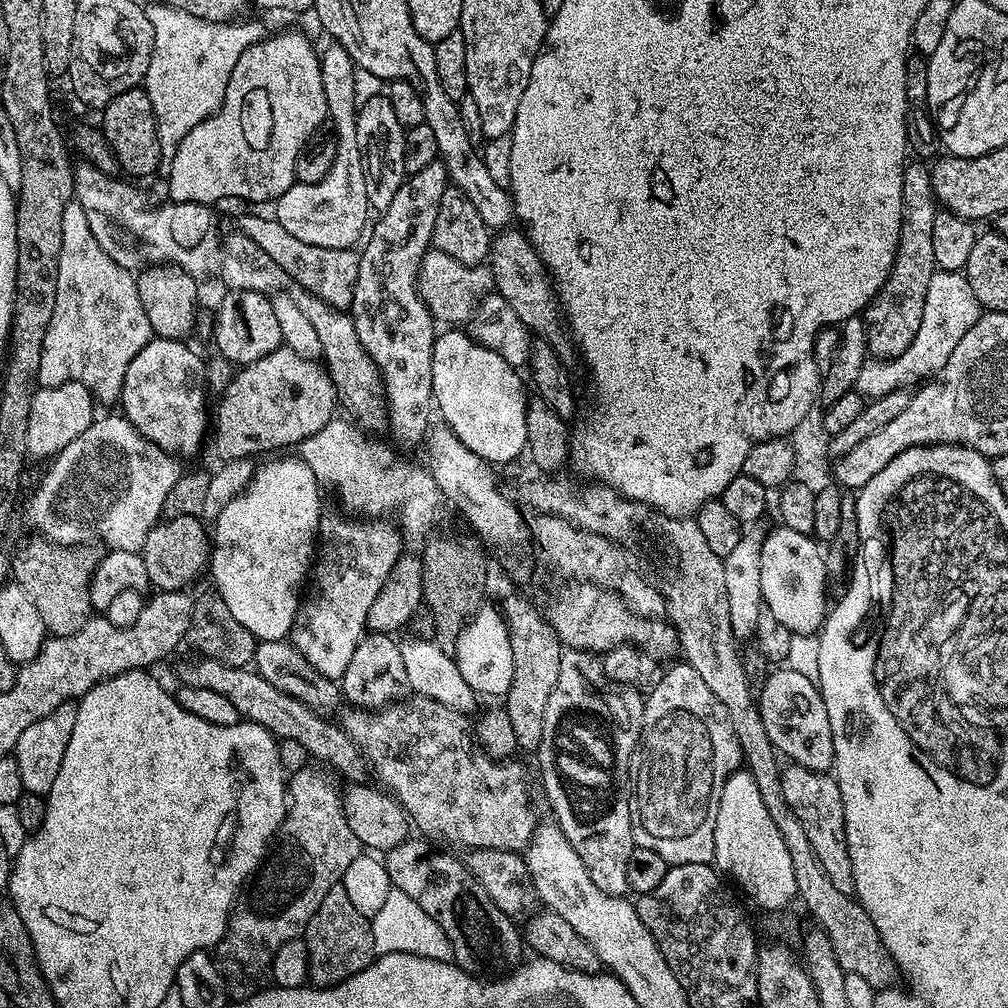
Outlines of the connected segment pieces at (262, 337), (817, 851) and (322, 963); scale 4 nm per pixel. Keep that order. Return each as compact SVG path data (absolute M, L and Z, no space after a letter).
M228 290L225 293L216 312L216 329L212 332L216 348L220 351L217 352L219 359L227 360L233 366L253 364L284 344L282 326L278 326L274 306L267 295L250 290Z
M789 763L780 777L782 794L786 802L790 802L790 810L798 814L802 822L802 830L806 830L806 838L810 838L810 846L814 846L814 854L826 870L831 884L842 894L855 897L854 866L850 866L850 850L846 846L846 822L842 810L842 794L836 785L835 775L827 771L814 772L802 765Z
M343 883L330 886L326 898L322 898L322 906L314 910L314 918L310 918L305 926L302 939L308 951L308 980L317 988L332 988L346 978L366 970L366 966L377 955L372 921L358 914L357 908L346 895Z

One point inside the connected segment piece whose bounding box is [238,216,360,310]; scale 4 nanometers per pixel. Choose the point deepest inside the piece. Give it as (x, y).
(328, 274)

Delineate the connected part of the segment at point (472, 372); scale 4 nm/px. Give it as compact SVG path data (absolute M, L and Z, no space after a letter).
M464 330L441 331L432 347L432 394L438 416L471 452L492 466L523 457L528 446L528 396L520 375Z

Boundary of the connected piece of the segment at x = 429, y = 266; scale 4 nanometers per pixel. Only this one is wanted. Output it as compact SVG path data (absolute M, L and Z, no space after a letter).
M431 247L428 253L422 258L420 263L420 276L416 280L416 289L420 292L420 299L428 308L428 313L432 315L433 321L444 323L444 326L464 326L472 319L477 306L482 303L484 297L493 291L492 272L486 266L473 266L463 264L450 254L442 254L442 250Z

